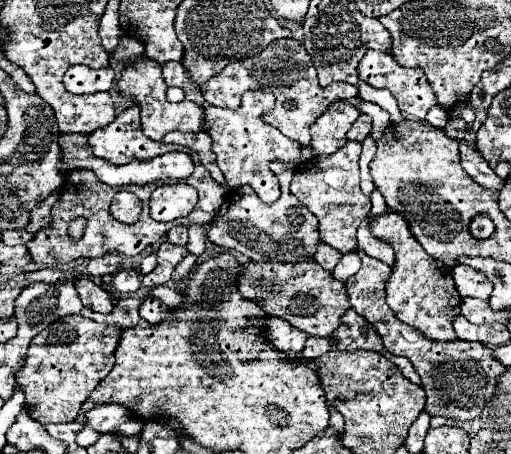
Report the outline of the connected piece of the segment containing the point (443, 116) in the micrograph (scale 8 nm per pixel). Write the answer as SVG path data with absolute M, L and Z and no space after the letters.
M433 106L433 108L429 110L429 114L427 114L427 122L429 122L431 126L445 128L445 124L447 124L447 112L443 112L441 106Z

